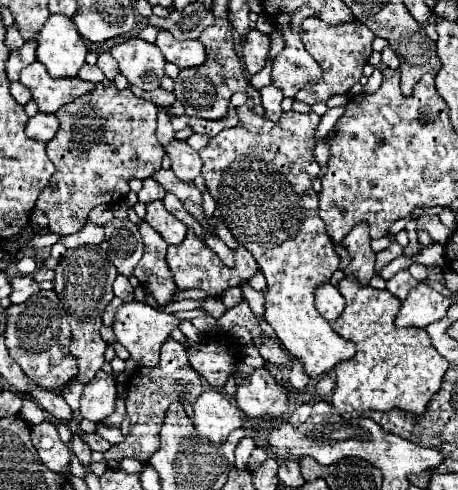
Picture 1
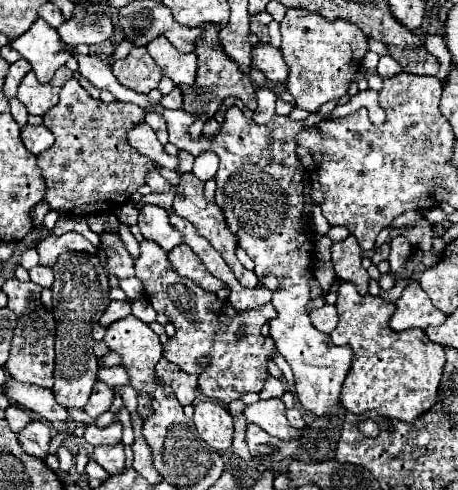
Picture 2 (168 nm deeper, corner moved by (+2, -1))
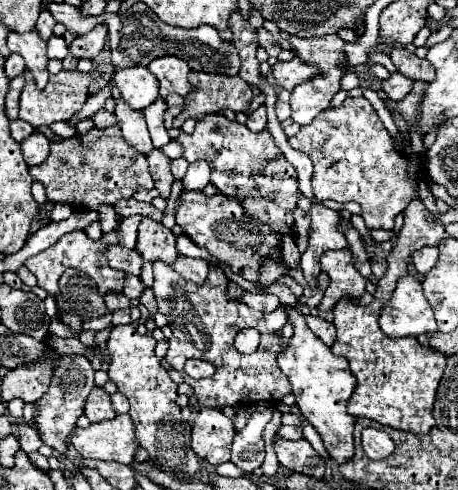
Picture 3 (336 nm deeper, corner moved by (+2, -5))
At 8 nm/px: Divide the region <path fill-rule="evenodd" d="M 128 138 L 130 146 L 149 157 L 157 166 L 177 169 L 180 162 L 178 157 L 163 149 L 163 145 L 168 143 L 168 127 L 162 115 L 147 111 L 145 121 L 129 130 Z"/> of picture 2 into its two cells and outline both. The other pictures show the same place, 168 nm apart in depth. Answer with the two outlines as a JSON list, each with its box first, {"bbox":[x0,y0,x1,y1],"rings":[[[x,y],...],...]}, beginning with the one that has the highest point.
[{"bbox":[145,111,168,145],"rings":[[[147,111],[145,115],[145,121],[151,129],[153,129],[154,133],[156,133],[157,139],[159,139],[160,143],[166,145],[168,143],[168,127],[167,122],[162,117],[162,115]]]},{"bbox":[128,123,180,170],"rings":[[[142,123],[129,130],[128,134],[130,146],[135,147],[151,161],[154,161],[157,166],[165,167],[169,170],[176,170],[180,160],[178,157],[166,153],[164,146],[156,137],[153,129]]]}]

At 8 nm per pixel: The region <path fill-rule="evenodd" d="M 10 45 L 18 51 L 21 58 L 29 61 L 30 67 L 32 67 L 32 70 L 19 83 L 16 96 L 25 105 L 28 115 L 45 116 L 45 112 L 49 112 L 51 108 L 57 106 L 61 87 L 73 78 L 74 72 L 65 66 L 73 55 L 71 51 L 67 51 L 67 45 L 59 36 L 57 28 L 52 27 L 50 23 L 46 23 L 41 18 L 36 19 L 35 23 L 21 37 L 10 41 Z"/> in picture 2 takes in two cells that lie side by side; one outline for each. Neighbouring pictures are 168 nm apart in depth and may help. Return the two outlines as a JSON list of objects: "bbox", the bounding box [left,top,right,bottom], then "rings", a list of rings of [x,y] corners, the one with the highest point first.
[{"bbox":[10,18,73,83],"rings":[[[38,18],[30,29],[10,41],[21,58],[29,61],[32,71],[41,83],[49,83],[57,70],[65,66],[73,55],[67,51],[67,45],[59,36],[56,27]]]},{"bbox":[17,66,73,116],"rings":[[[66,66],[57,70],[49,83],[41,83],[31,70],[19,83],[17,98],[25,105],[28,115],[45,116],[51,108],[56,107],[60,99],[61,87],[73,78],[73,71]]]}]

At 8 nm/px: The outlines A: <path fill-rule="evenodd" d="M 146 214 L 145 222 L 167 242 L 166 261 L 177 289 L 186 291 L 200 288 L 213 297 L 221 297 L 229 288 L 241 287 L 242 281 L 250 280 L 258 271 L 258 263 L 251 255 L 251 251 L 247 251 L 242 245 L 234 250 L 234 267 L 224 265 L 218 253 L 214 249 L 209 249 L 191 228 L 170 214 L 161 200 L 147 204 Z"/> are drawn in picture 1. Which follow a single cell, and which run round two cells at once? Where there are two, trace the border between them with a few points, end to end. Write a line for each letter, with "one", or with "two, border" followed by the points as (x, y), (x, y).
A: two, border (188, 228), (181, 241), (168, 245)

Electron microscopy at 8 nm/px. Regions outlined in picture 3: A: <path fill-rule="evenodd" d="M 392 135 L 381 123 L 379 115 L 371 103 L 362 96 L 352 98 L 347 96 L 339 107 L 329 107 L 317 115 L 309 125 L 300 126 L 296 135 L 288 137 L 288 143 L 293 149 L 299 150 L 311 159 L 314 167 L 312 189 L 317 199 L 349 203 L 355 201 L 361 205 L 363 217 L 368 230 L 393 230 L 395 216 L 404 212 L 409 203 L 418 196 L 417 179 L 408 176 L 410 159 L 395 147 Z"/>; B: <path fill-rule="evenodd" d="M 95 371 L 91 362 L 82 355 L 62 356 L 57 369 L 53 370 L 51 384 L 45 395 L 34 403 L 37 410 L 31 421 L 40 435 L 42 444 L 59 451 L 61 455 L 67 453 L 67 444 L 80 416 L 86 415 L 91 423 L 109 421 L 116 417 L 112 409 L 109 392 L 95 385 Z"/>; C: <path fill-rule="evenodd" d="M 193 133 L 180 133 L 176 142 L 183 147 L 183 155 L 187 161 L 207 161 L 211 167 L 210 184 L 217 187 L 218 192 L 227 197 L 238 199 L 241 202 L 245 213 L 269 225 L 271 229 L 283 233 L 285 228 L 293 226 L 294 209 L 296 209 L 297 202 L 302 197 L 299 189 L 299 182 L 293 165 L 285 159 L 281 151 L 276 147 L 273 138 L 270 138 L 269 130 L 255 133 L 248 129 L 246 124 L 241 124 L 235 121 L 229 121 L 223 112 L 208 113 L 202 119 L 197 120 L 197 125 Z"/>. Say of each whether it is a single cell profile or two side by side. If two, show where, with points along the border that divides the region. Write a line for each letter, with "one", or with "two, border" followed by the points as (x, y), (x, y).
A: one
B: two, border (95, 385), (84, 398), (84, 412)
C: one

